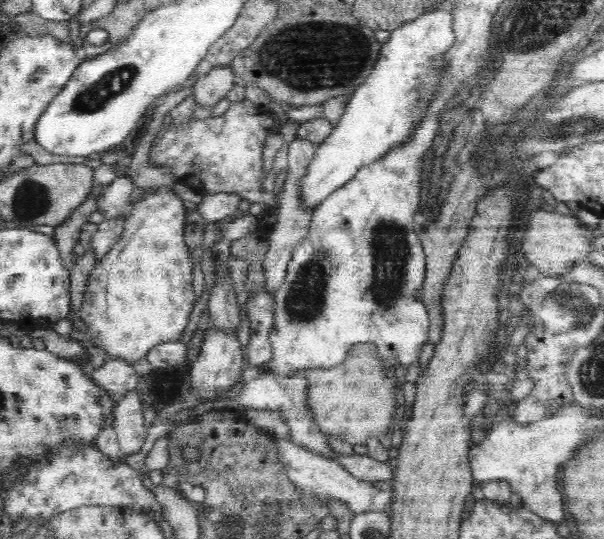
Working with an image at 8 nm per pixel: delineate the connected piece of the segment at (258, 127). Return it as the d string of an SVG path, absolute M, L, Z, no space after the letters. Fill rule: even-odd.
M244 99L231 103L226 112L218 117L188 118L181 124L171 123L158 132L151 144L149 157L153 161L152 167L170 167L174 174L175 183L182 181L184 185L202 191L202 194L235 193L246 201L264 203L267 208L274 207L278 194L262 192L260 187L264 181L264 175L266 175L263 173L263 143L268 136L279 133L278 124L275 122L266 108L255 105L251 100Z

